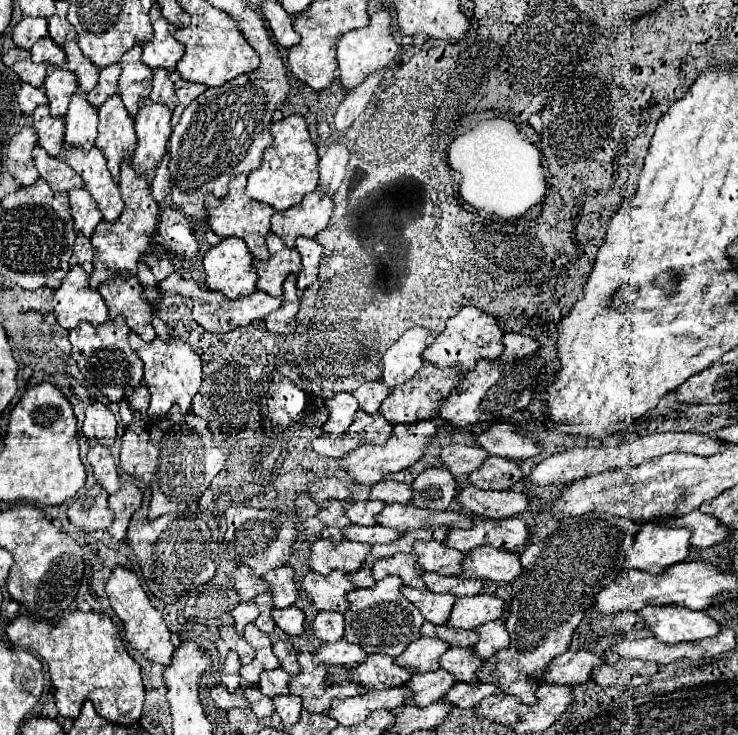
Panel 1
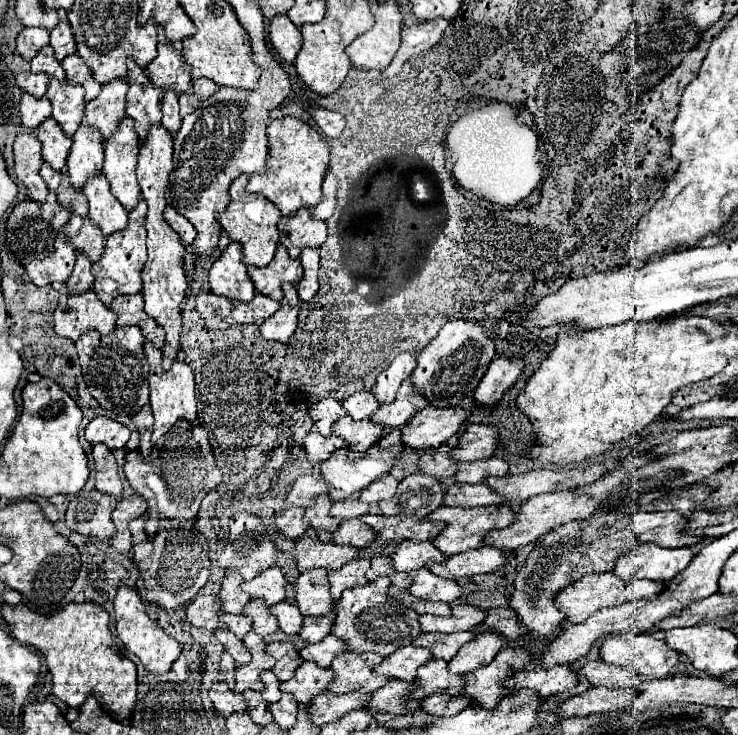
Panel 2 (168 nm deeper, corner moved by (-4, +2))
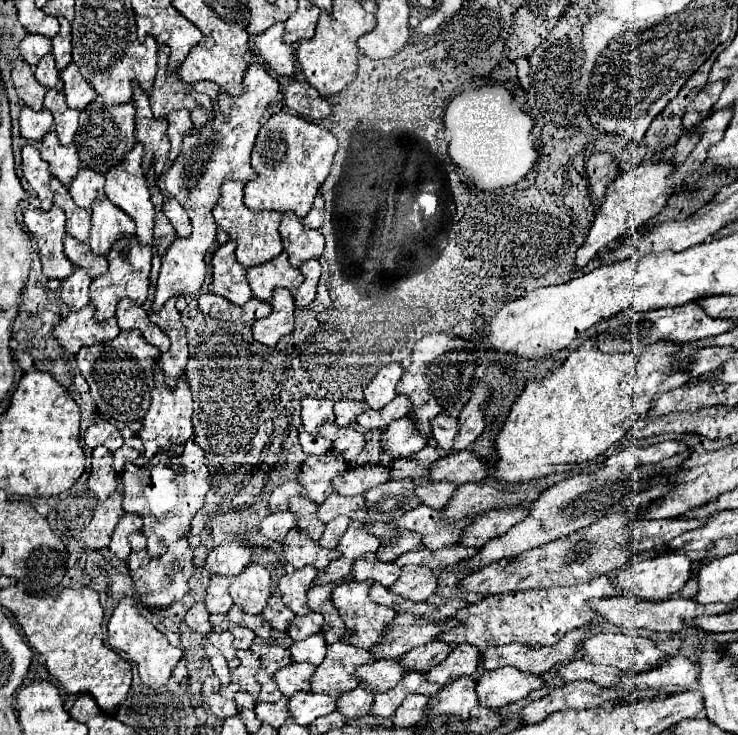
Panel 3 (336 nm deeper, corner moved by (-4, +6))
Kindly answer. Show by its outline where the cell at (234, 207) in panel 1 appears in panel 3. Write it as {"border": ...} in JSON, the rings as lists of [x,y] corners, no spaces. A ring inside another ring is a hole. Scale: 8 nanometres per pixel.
{"border":[[[229,180],[223,184],[219,204],[213,208],[213,220],[217,222],[219,228],[223,228],[229,234],[231,240],[237,242],[235,256],[237,256],[237,262],[245,268],[265,264],[283,252],[283,244],[279,236],[281,214],[279,212],[257,212],[257,214],[251,212],[243,204],[243,184],[241,182]]]}

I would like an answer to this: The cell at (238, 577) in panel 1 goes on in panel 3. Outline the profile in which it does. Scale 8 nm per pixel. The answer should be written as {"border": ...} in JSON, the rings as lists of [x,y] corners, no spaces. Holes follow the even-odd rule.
{"border":[[[217,574],[211,576],[203,600],[211,614],[227,614],[227,610],[231,608],[233,600],[229,596],[229,586],[231,586],[231,578],[217,576]]]}

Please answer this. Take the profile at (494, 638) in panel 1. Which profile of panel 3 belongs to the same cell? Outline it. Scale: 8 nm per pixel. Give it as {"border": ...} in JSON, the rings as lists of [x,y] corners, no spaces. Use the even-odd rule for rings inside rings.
{"border":[[[459,644],[459,648],[453,648],[447,660],[431,668],[425,674],[425,678],[437,684],[439,688],[445,688],[447,684],[455,682],[461,676],[471,676],[477,666],[479,666],[479,650],[471,648],[471,644]]]}

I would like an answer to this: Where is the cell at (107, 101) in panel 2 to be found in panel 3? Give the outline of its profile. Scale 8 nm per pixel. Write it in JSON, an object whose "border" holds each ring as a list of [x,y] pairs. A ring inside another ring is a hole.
{"border":[[[101,100],[91,102],[79,116],[79,128],[77,136],[73,138],[73,144],[77,148],[79,160],[83,168],[91,168],[99,174],[107,174],[115,164],[119,164],[127,152],[135,146],[135,108],[133,104],[121,104],[107,108],[101,104]]]}

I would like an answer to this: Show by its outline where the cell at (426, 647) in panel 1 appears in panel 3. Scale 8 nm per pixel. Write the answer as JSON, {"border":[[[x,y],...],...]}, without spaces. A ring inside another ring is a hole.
{"border":[[[399,658],[375,660],[355,670],[355,678],[359,680],[359,686],[371,692],[391,690],[391,686],[395,686],[403,674],[405,674],[405,668],[399,664]]]}

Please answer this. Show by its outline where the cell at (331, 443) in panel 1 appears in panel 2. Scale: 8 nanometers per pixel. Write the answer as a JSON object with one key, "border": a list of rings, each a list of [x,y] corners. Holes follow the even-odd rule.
{"border":[[[309,432],[303,444],[307,450],[307,458],[313,462],[323,462],[335,452],[335,446],[329,442],[329,438],[321,436],[319,432]]]}

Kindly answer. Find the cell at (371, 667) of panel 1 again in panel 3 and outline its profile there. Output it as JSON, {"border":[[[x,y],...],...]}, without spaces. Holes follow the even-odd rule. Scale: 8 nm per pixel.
{"border":[[[337,642],[327,646],[325,660],[315,668],[315,674],[311,676],[311,692],[339,698],[343,692],[355,690],[355,668],[371,660],[373,656],[367,650],[355,648],[351,644]]]}

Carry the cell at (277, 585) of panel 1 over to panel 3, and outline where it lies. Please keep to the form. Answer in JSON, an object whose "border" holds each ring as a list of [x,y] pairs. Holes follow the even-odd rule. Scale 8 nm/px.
{"border":[[[249,564],[231,584],[233,602],[247,614],[261,614],[271,596],[271,576],[259,564]]]}

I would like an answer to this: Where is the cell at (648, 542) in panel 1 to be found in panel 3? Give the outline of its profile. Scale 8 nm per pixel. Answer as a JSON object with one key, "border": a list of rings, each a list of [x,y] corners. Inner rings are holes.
{"border":[[[659,552],[647,560],[639,560],[639,562],[631,564],[625,572],[619,572],[615,578],[615,584],[617,584],[617,588],[621,588],[621,592],[625,596],[633,596],[635,600],[665,602],[665,600],[673,598],[685,586],[685,582],[689,578],[691,578],[691,560],[685,554]]]}

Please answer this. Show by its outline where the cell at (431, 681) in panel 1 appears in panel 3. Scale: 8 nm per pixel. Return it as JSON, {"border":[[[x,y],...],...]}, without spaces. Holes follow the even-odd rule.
{"border":[[[355,688],[351,692],[345,692],[343,696],[337,698],[337,710],[347,718],[361,718],[365,714],[369,714],[371,708],[371,700],[373,700],[373,692],[367,692],[365,688]]]}

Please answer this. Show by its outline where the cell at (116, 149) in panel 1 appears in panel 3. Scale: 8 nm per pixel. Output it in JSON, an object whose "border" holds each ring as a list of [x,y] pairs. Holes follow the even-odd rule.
{"border":[[[135,144],[133,152],[125,156],[125,160],[111,168],[111,172],[107,172],[107,182],[105,182],[105,196],[111,204],[115,204],[117,208],[121,208],[125,214],[129,214],[137,226],[137,240],[139,244],[151,244],[153,242],[153,204],[149,200],[149,190],[147,190],[147,182],[145,182],[145,174],[143,174],[143,148],[139,148],[139,144]]]}

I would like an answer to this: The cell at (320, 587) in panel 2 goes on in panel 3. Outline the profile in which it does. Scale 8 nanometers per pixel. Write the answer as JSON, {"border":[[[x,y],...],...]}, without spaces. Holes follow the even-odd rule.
{"border":[[[305,566],[305,568],[299,568],[299,570],[279,578],[277,590],[281,592],[285,606],[291,608],[295,614],[307,614],[309,612],[309,608],[305,604],[305,594],[311,588],[315,576],[317,576],[317,570],[311,566]]]}

